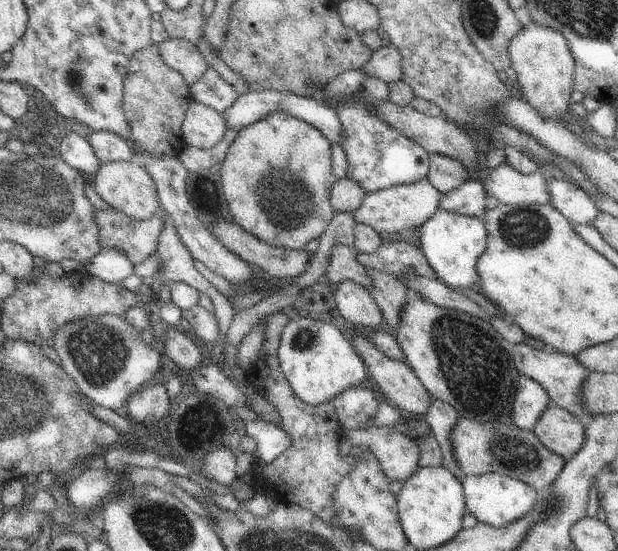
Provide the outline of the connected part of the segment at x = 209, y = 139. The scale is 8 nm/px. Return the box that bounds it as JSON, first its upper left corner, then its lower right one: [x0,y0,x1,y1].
[182,102,227,150]

